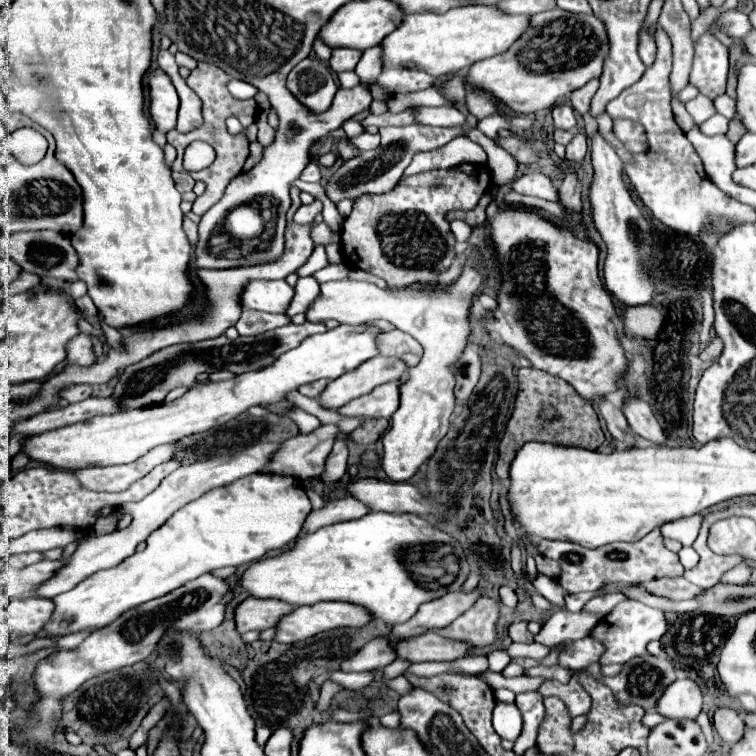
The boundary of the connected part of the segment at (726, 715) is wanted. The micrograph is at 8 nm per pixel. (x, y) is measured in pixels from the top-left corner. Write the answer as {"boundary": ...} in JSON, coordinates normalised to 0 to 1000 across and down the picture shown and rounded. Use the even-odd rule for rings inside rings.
{"boundary":[[[950,937],[944,944],[944,960],[952,976],[963,984],[974,984],[984,974],[984,966],[987,966],[984,952],[968,937]]]}

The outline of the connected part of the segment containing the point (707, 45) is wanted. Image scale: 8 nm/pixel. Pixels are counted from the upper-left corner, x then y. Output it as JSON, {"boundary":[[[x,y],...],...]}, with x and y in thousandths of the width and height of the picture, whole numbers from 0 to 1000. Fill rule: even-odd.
{"boundary":[[[926,48],[918,58],[918,87],[913,95],[913,111],[918,111],[931,127],[944,132],[960,122],[963,101],[963,66],[947,50]]]}

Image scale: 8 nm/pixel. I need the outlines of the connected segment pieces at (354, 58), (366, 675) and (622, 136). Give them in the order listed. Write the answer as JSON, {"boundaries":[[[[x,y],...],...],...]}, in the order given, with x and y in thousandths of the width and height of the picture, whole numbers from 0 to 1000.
{"boundaries":[[[[444,63],[439,66],[439,77],[437,77],[437,90],[450,98],[450,95],[458,95],[458,93],[468,93],[471,82],[476,79],[479,69],[476,66],[463,66],[463,63]]],[[[444,886],[439,889],[435,898],[458,911],[472,914],[493,902],[495,889],[456,890],[451,886]]],[[[815,156],[812,161],[812,180],[825,190],[825,196],[836,204],[852,201],[854,196],[854,180],[852,169],[844,161],[828,159],[828,156]]]]}

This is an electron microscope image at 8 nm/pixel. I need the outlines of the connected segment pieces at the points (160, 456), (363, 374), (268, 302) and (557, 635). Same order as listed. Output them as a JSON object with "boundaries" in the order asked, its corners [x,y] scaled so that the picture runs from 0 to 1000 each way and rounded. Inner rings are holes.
{"boundaries":[[[[206,590],[188,606],[172,611],[172,614],[159,614],[159,616],[140,616],[140,619],[111,619],[103,624],[95,624],[106,640],[114,648],[124,651],[161,651],[180,635],[190,632],[204,616],[220,611],[228,606],[230,590]]],[[[495,471],[492,476],[484,476],[481,481],[476,481],[471,489],[458,492],[455,497],[439,503],[426,519],[426,524],[421,526],[421,532],[429,540],[447,542],[463,529],[479,521],[487,521],[497,511],[526,503],[534,495],[534,487],[537,481],[526,474]]],[[[331,370],[317,389],[317,405],[320,410],[370,415],[378,410],[386,392],[389,384],[378,376],[378,370]]],[[[735,804],[725,823],[717,828],[717,839],[712,836],[706,848],[720,854],[735,854],[743,849],[759,849],[778,841],[778,831],[788,825],[794,815],[775,812],[775,810],[751,810],[749,804]]]]}

